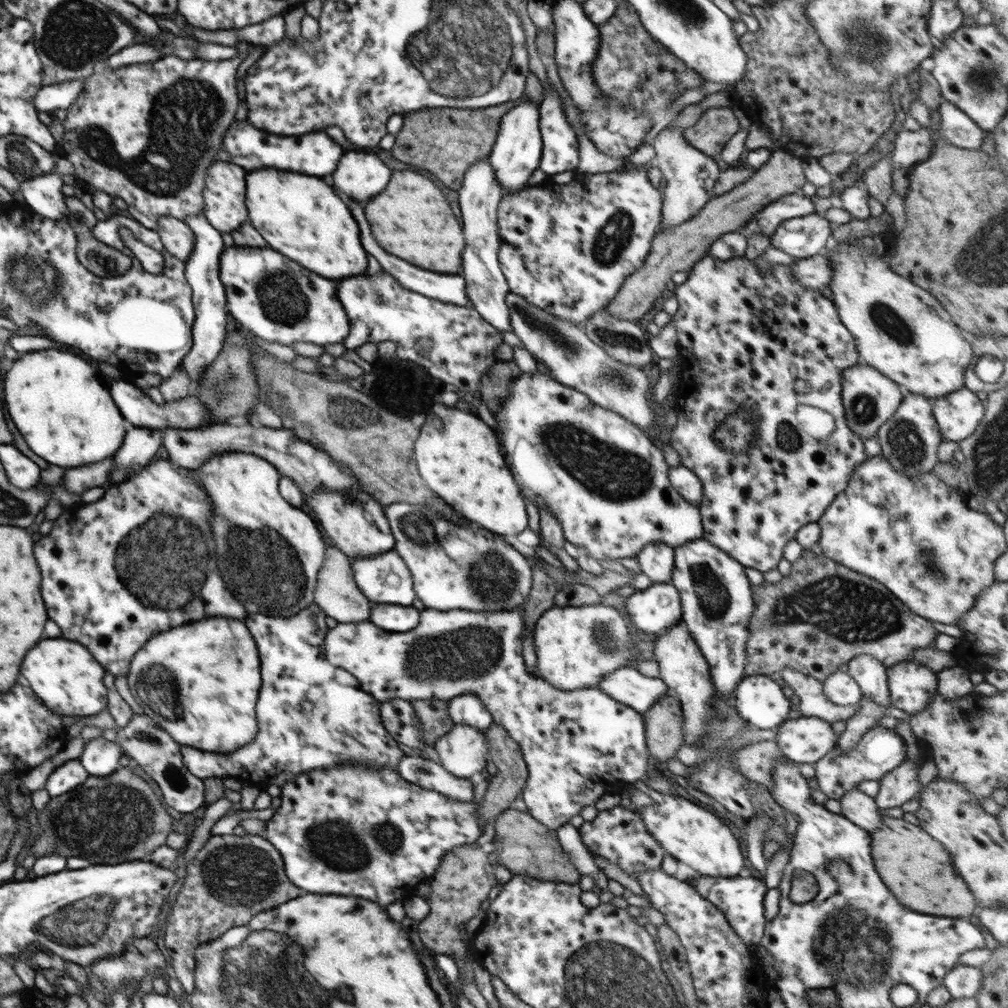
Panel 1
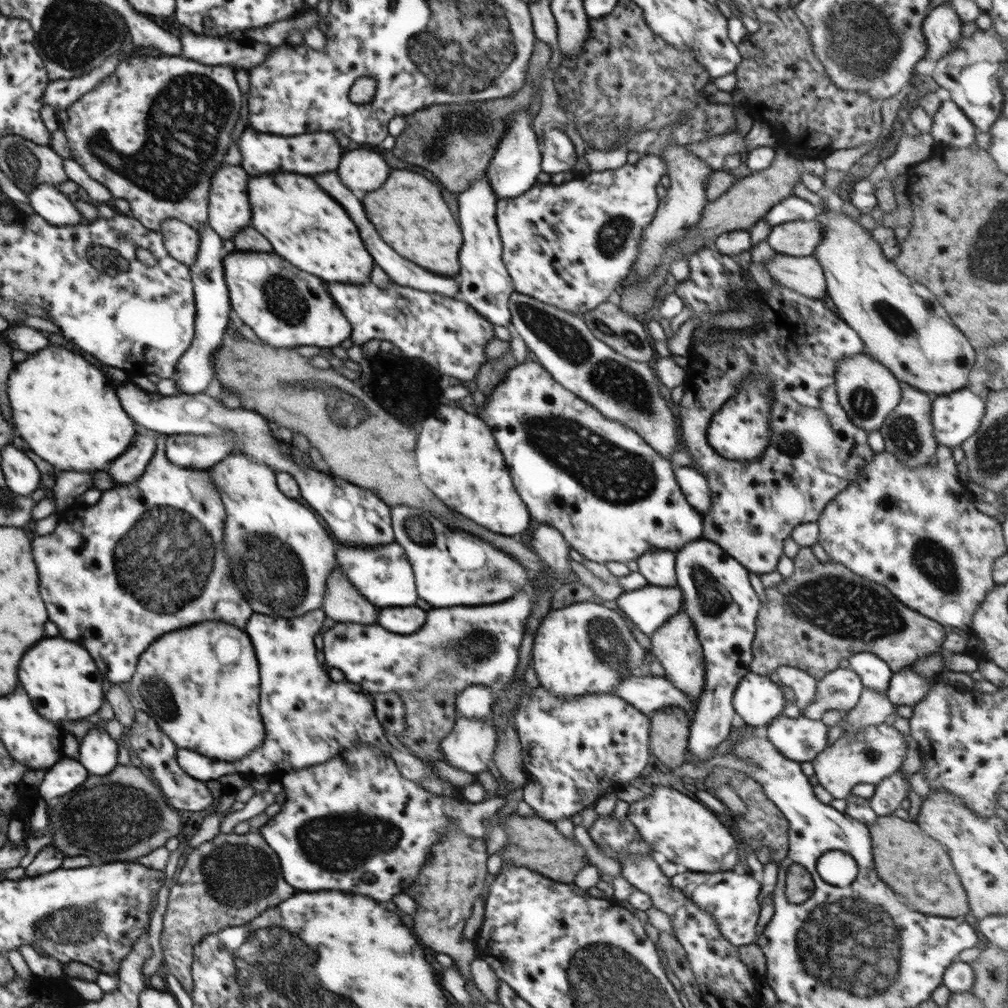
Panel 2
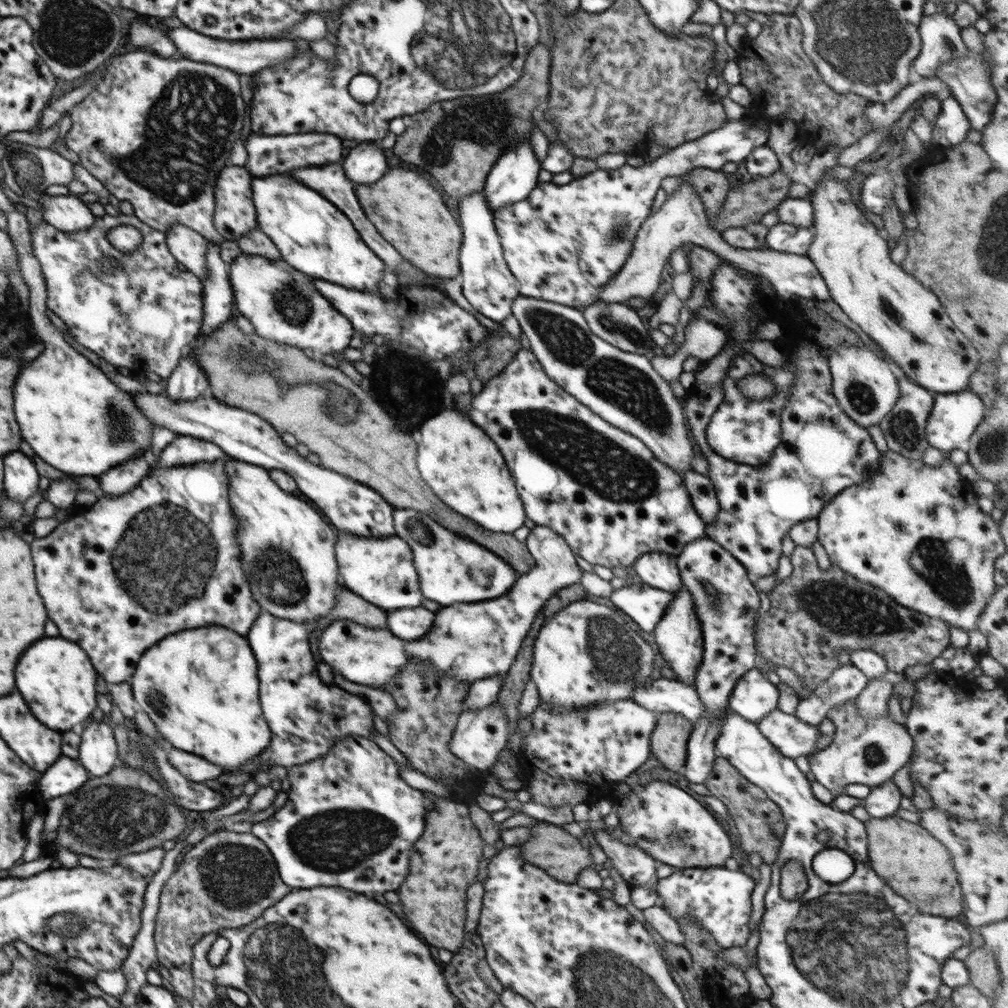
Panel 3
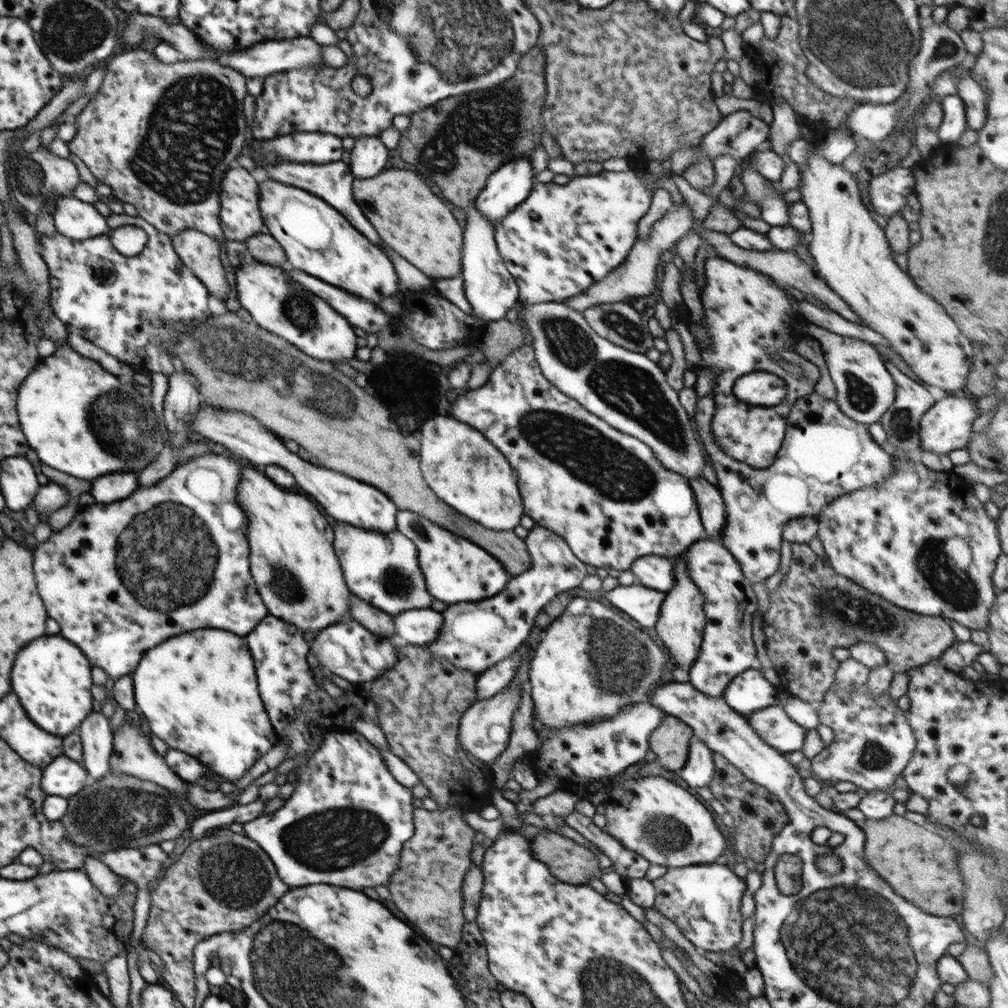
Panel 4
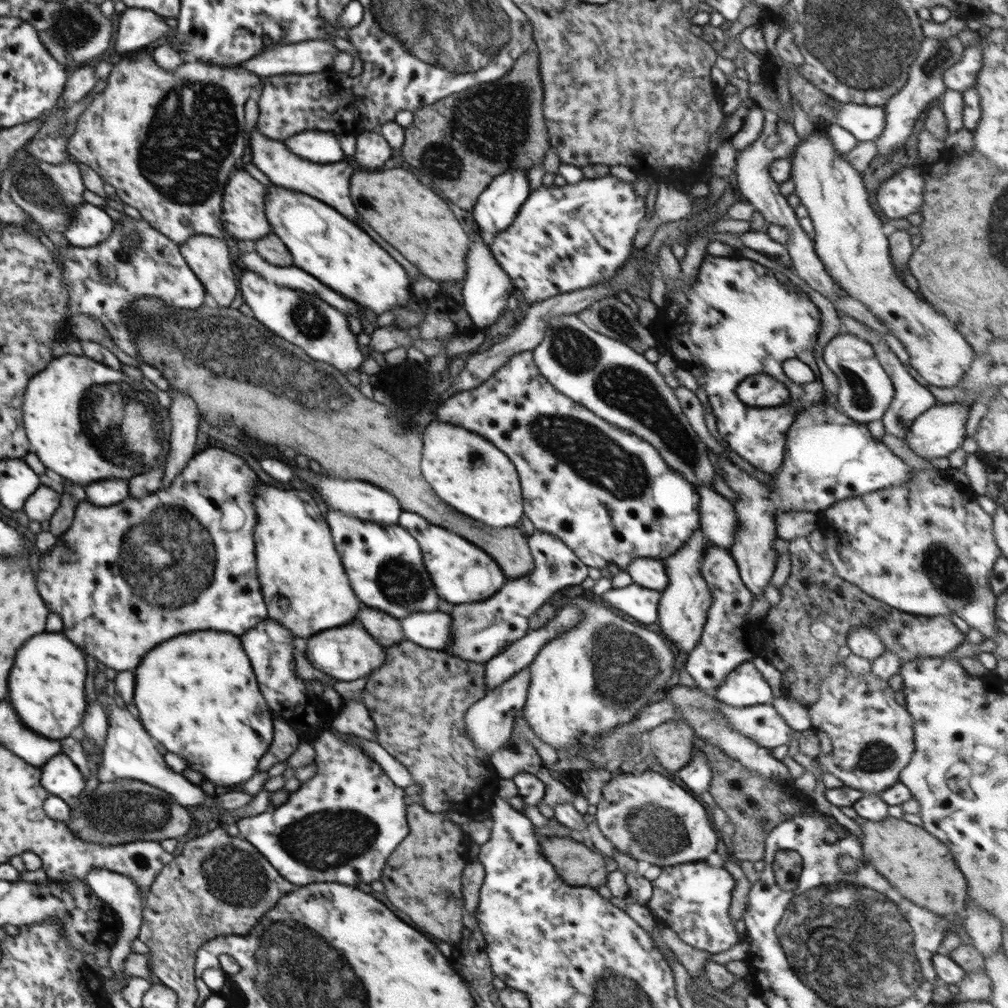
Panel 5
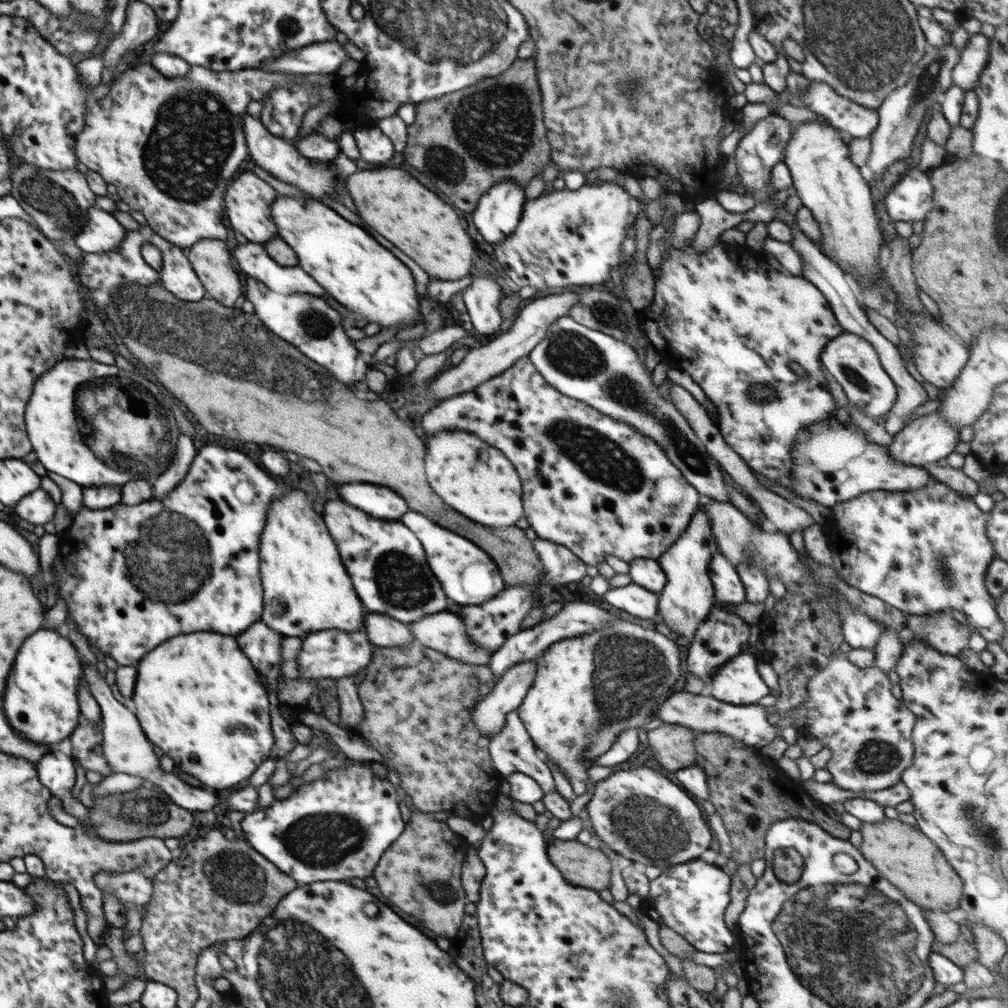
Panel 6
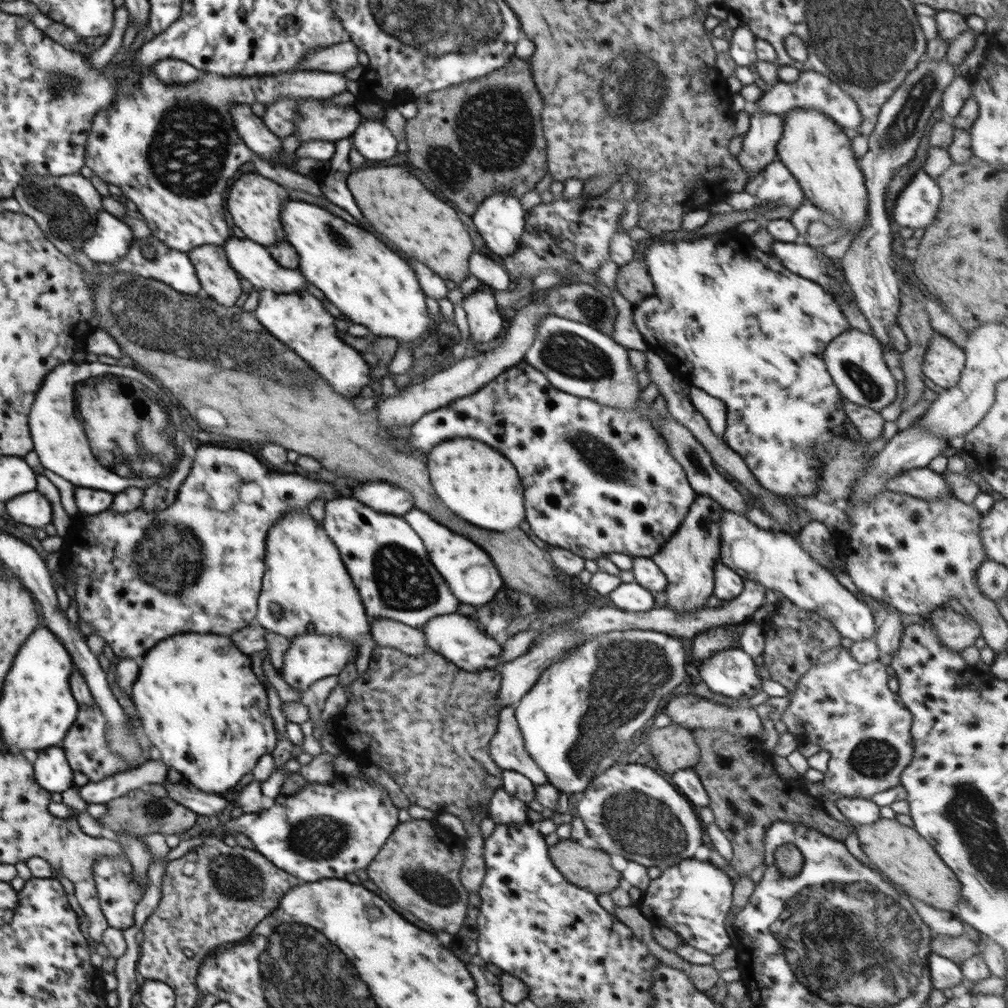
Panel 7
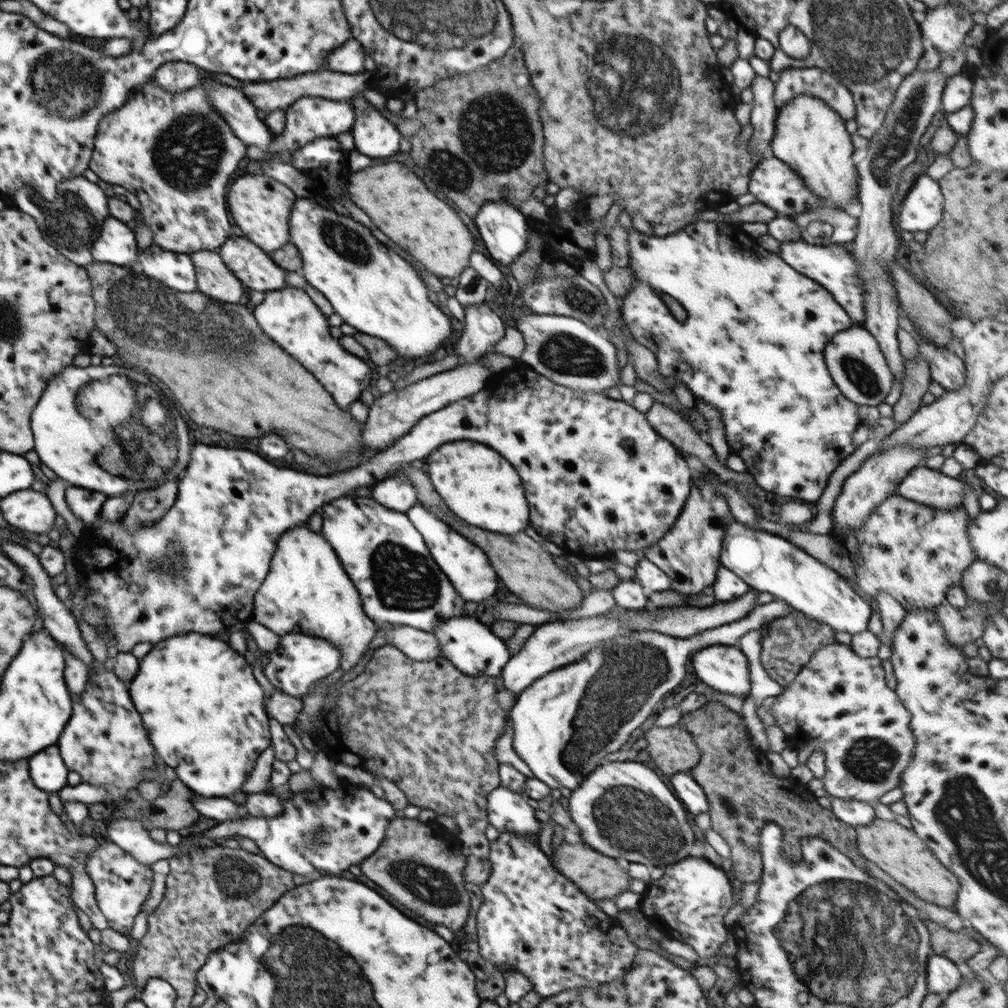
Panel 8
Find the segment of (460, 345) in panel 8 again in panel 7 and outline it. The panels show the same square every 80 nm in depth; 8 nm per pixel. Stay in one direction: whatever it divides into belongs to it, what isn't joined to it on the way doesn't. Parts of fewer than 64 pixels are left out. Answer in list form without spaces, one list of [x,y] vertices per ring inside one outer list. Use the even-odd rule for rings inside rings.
[[[486,285],[474,290],[461,305],[466,311],[473,344],[498,339],[506,331],[502,315],[496,308],[494,291]]]

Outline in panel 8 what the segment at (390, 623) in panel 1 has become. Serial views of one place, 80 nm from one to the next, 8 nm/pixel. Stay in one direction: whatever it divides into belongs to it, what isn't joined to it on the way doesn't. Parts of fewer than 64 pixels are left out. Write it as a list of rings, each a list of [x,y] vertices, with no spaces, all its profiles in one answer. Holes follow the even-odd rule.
[[[474,616],[452,617],[433,628],[433,635],[439,644],[441,655],[445,656],[460,672],[468,676],[496,676],[512,656],[505,640],[494,636],[489,626]]]

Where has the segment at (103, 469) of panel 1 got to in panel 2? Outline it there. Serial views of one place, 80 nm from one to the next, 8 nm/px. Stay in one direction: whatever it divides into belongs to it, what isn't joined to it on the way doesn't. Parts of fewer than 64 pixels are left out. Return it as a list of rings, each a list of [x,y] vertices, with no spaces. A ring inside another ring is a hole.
[[[62,472],[56,478],[54,496],[56,496],[57,513],[66,514],[74,498],[93,488],[95,472]]]

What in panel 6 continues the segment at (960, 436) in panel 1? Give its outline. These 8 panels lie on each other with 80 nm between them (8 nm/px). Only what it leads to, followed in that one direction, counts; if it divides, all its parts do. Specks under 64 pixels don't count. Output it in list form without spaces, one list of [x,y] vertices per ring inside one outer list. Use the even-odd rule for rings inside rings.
[[[934,412],[906,425],[895,435],[894,442],[886,446],[886,448],[889,450],[889,455],[898,462],[921,467],[946,458],[959,443],[958,435],[958,427],[955,427],[950,421],[944,420],[938,412]]]

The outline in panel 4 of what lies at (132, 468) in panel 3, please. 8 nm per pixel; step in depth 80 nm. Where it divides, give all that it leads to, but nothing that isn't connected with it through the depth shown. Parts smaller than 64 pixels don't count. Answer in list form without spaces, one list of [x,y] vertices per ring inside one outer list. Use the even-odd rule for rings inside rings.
[[[138,471],[111,472],[95,478],[92,488],[88,491],[95,498],[96,503],[109,503],[119,501],[130,496],[138,487]]]

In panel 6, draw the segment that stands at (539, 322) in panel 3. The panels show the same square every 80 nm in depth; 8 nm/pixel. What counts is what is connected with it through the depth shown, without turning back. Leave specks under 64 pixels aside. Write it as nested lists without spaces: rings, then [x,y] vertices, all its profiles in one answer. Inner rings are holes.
[[[565,315],[548,326],[544,341],[527,357],[547,383],[564,396],[588,404],[610,419],[633,426],[659,444],[670,462],[702,497],[730,502],[728,485],[715,460],[686,418],[670,402],[670,396],[662,397],[660,386],[654,385],[652,373],[640,361],[634,348]]]

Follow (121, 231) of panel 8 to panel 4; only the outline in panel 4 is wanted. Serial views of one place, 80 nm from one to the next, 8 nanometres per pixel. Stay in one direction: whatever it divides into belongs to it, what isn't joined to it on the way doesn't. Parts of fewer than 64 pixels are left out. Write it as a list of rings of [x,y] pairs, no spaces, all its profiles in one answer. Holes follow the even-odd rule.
[[[72,195],[57,198],[53,218],[60,234],[77,241],[105,234],[109,229],[106,217],[98,213],[94,205]]]

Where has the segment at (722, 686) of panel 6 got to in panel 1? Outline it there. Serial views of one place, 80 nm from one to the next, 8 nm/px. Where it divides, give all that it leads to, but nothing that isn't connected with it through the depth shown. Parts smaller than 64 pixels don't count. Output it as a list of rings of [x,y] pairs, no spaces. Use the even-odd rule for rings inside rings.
[[[744,676],[734,690],[732,702],[738,709],[740,716],[747,724],[750,724],[750,726],[773,729],[781,726],[781,724],[784,724],[784,722],[790,718],[789,714],[792,706],[790,705],[788,698],[784,695],[782,687],[782,682],[774,681],[769,676]]]

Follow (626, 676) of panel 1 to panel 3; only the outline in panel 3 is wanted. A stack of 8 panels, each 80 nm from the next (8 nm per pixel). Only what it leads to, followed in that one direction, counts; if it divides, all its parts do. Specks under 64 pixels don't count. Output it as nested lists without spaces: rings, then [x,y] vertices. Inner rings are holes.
[[[657,679],[638,685],[631,699],[646,710],[656,713],[678,713],[694,724],[705,711],[694,685],[674,679]]]

